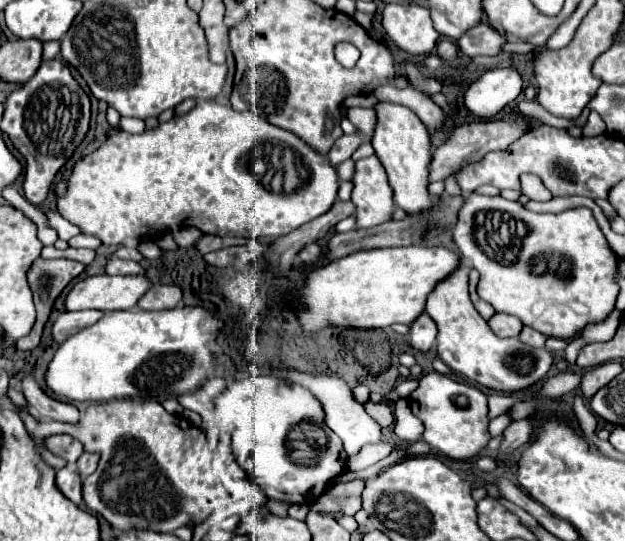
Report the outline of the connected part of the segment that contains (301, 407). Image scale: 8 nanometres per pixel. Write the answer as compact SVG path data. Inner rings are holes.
M257 375L233 381L213 403L223 429L231 435L235 461L269 499L311 505L347 469L339 437L323 423L319 401L301 385Z

